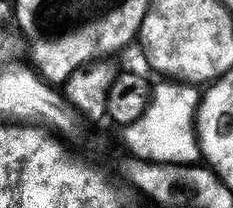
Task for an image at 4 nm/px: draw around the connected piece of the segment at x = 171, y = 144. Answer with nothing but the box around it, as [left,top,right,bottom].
[127,80,201,168]

